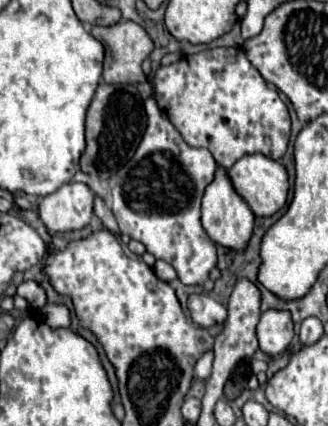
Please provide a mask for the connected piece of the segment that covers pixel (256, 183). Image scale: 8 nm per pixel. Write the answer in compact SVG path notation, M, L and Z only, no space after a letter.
M252 153L252 155L244 155L242 159L238 159L230 171L228 171L234 189L240 193L240 197L250 205L250 209L254 211L254 215L258 217L270 217L274 215L278 209L284 207L286 197L288 197L288 173L286 167L280 161L274 161L270 157L264 157L262 153Z

